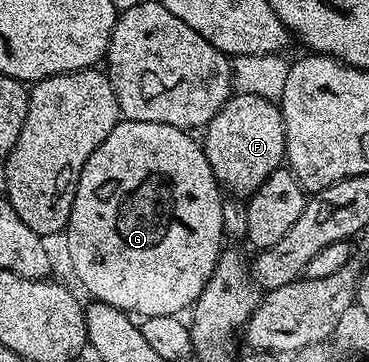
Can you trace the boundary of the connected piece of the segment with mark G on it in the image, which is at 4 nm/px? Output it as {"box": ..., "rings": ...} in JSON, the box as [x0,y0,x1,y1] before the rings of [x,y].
{"box":[65,120,224,319],"rings":[[[119,120],[116,128],[112,128],[112,132],[108,132],[104,144],[100,144],[100,148],[96,148],[96,152],[92,152],[92,156],[88,156],[88,164],[84,164],[84,168],[80,172],[72,212],[65,229],[69,241],[69,255],[72,256],[72,265],[76,276],[80,278],[84,287],[88,288],[91,299],[115,306],[117,310],[125,310],[131,316],[142,314],[141,317],[147,319],[165,314],[181,315],[183,313],[181,310],[192,307],[205,285],[208,284],[209,278],[216,268],[218,255],[224,249],[223,201],[223,191],[214,178],[214,173],[208,164],[206,153],[202,150],[199,139],[193,133],[180,128],[172,128],[168,124]]]}

